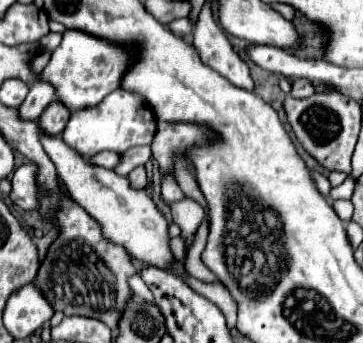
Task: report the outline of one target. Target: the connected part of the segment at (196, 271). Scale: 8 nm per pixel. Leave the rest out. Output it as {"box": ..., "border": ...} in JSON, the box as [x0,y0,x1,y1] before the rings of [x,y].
{"box":[186,220,216,282],"border":[[[204,220],[204,224],[200,226],[200,232],[196,234],[196,244],[192,244],[192,248],[190,248],[190,252],[188,252],[186,270],[188,270],[194,278],[198,278],[198,280],[202,280],[202,282],[216,282],[216,278],[212,276],[212,272],[210,272],[210,270],[202,264],[202,260],[200,260],[200,254],[202,254],[202,250],[204,250],[206,234],[208,234],[208,226],[206,226],[206,220]]]}

